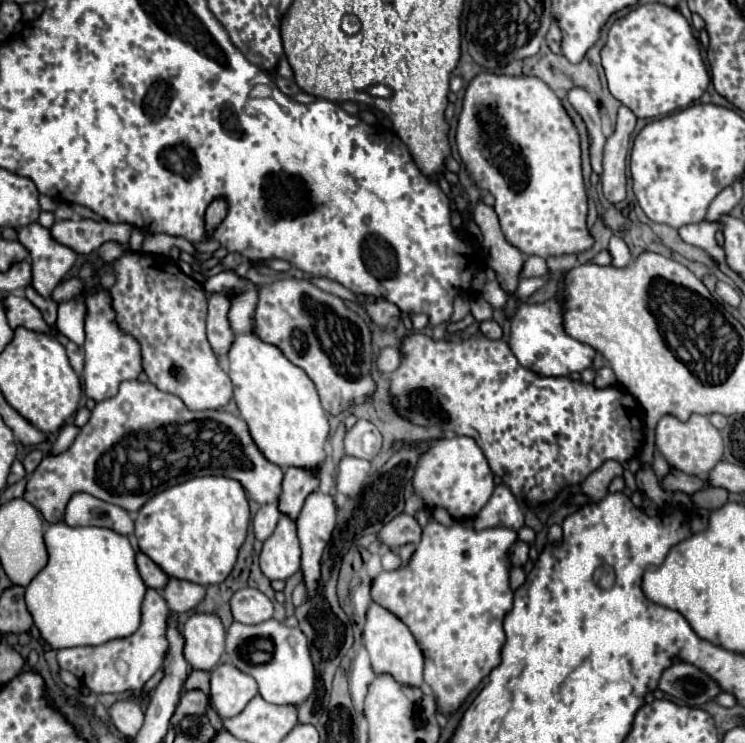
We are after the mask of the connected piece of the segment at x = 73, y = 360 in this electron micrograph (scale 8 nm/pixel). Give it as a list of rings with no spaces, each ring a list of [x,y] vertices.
[[[68,342],[66,344],[66,352],[68,352],[68,360],[70,360],[70,366],[74,368],[74,372],[82,374],[82,368],[84,368],[84,350],[80,346],[76,346],[74,342]]]

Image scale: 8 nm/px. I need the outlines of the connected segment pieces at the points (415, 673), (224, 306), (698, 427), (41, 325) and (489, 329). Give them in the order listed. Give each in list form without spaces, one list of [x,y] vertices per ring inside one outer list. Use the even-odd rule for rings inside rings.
[[[372,604],[366,616],[366,626],[364,626],[364,646],[370,654],[372,660],[372,670],[376,676],[380,674],[390,674],[396,682],[420,688],[422,686],[422,652],[412,636],[408,632],[408,626],[392,616],[386,608],[380,608],[378,604]]]
[[[212,294],[212,296],[208,298],[206,336],[208,336],[208,342],[210,342],[210,346],[212,346],[212,350],[214,350],[214,354],[216,354],[218,358],[226,358],[228,352],[230,352],[230,348],[232,348],[232,344],[234,344],[234,340],[236,340],[234,330],[232,330],[232,326],[230,326],[230,318],[228,318],[230,306],[232,306],[232,300],[230,300],[230,296],[226,296],[226,294]]]
[[[692,414],[686,422],[664,416],[656,426],[656,446],[672,468],[692,476],[706,476],[722,458],[722,436],[702,414]]]
[[[4,294],[4,308],[6,308],[6,316],[12,328],[28,328],[34,332],[42,332],[42,334],[52,334],[50,326],[44,322],[40,310],[36,306],[32,306],[26,298],[22,296],[14,296],[14,294]]]
[[[488,320],[488,322],[480,324],[480,334],[486,338],[492,338],[492,340],[498,340],[498,338],[502,338],[502,328],[494,320]]]

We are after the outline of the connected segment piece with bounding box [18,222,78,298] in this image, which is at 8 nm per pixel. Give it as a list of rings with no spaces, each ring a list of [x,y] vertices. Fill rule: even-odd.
[[[38,222],[18,230],[18,240],[28,248],[32,260],[32,286],[38,294],[50,296],[60,280],[70,272],[76,262],[76,252],[56,244],[50,236],[50,229]]]

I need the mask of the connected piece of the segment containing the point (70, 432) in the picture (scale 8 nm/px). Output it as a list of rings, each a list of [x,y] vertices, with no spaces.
[[[74,424],[64,426],[64,428],[60,430],[58,440],[56,440],[56,442],[54,442],[54,446],[52,446],[52,454],[58,454],[58,452],[66,450],[66,448],[74,442],[74,438],[76,438],[76,434],[78,434],[78,432],[80,432],[80,430],[78,430]]]

